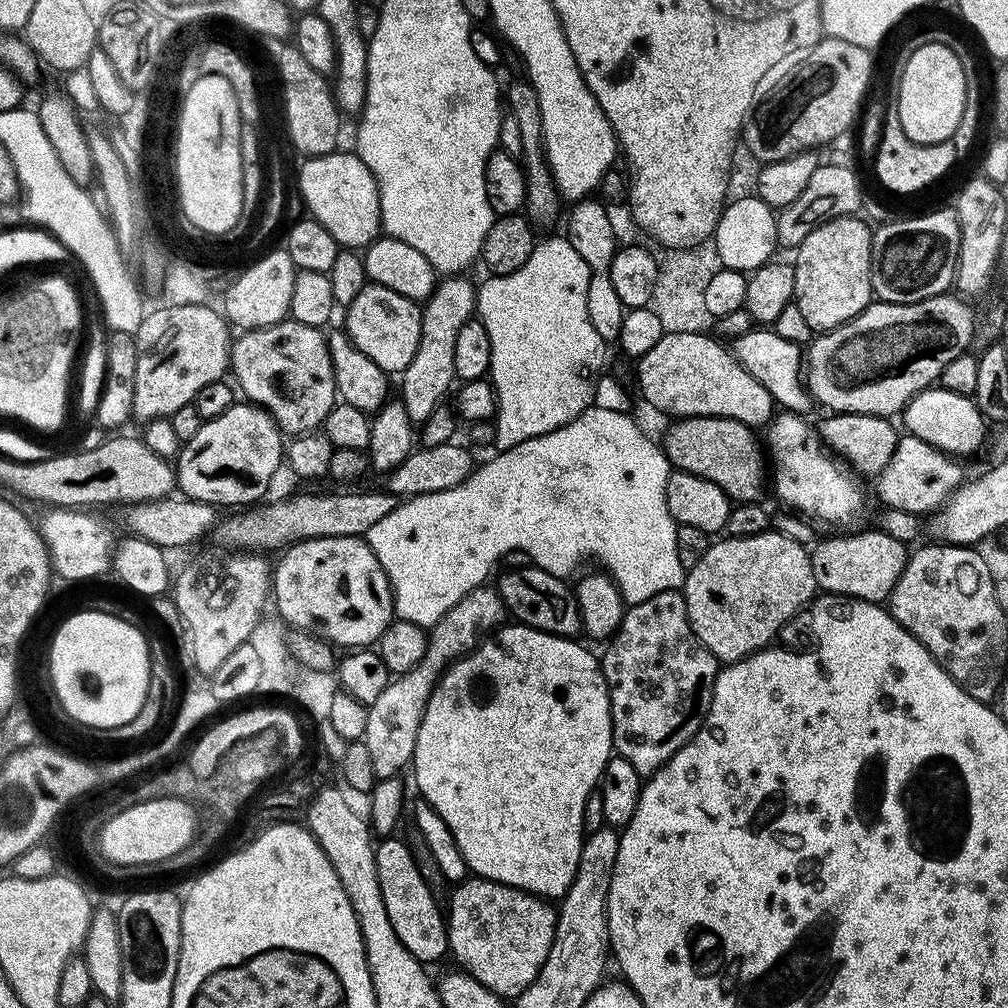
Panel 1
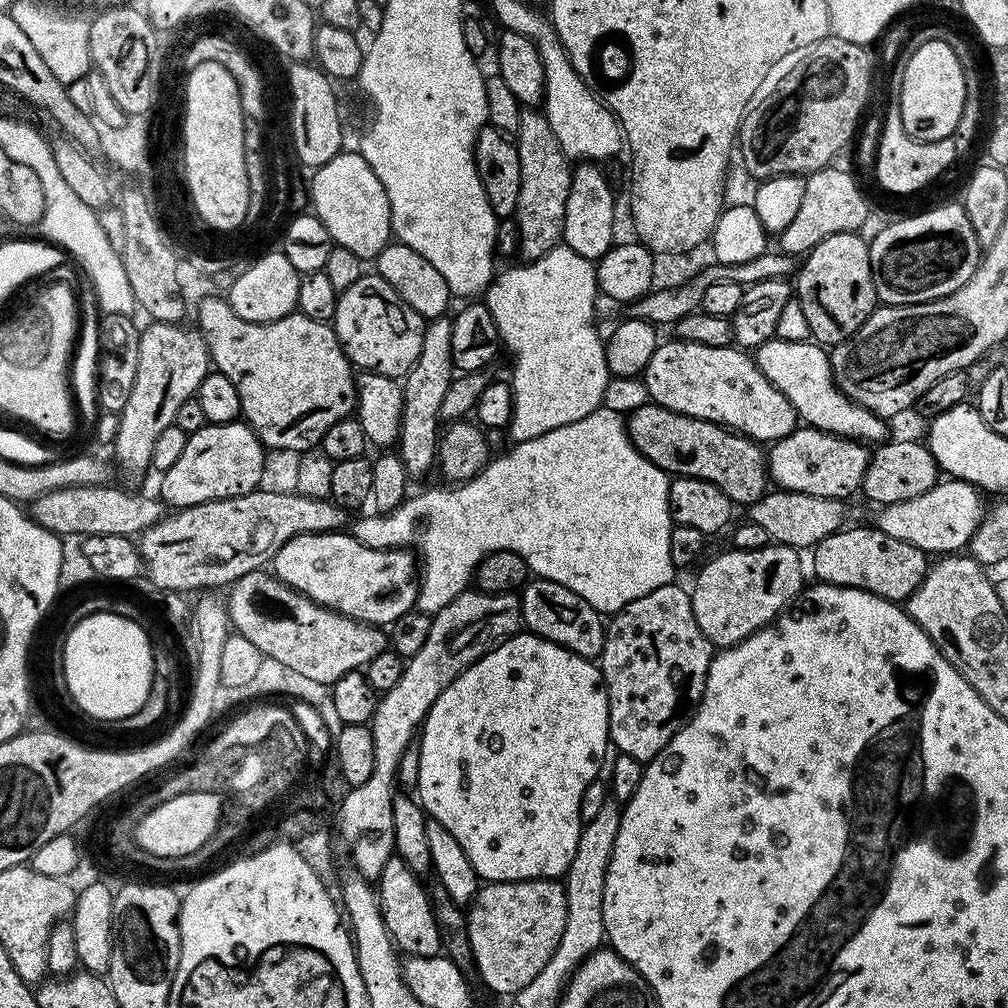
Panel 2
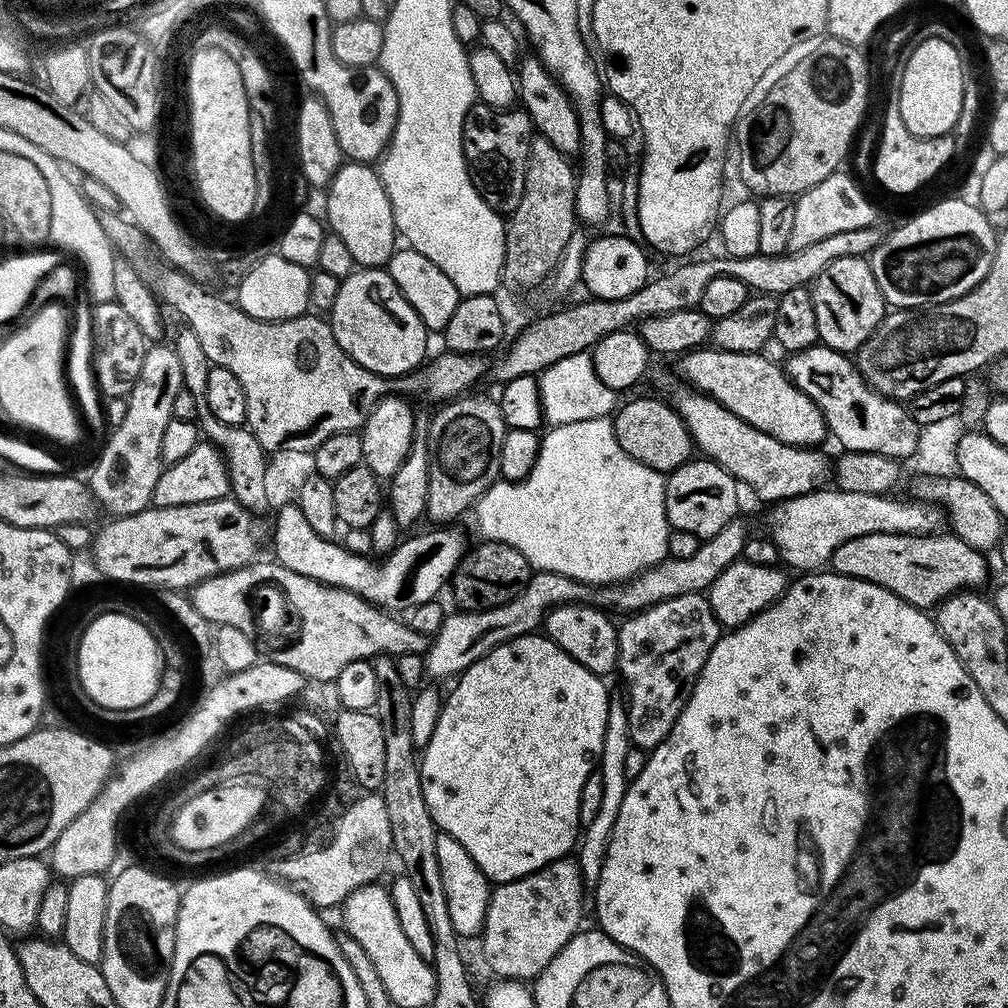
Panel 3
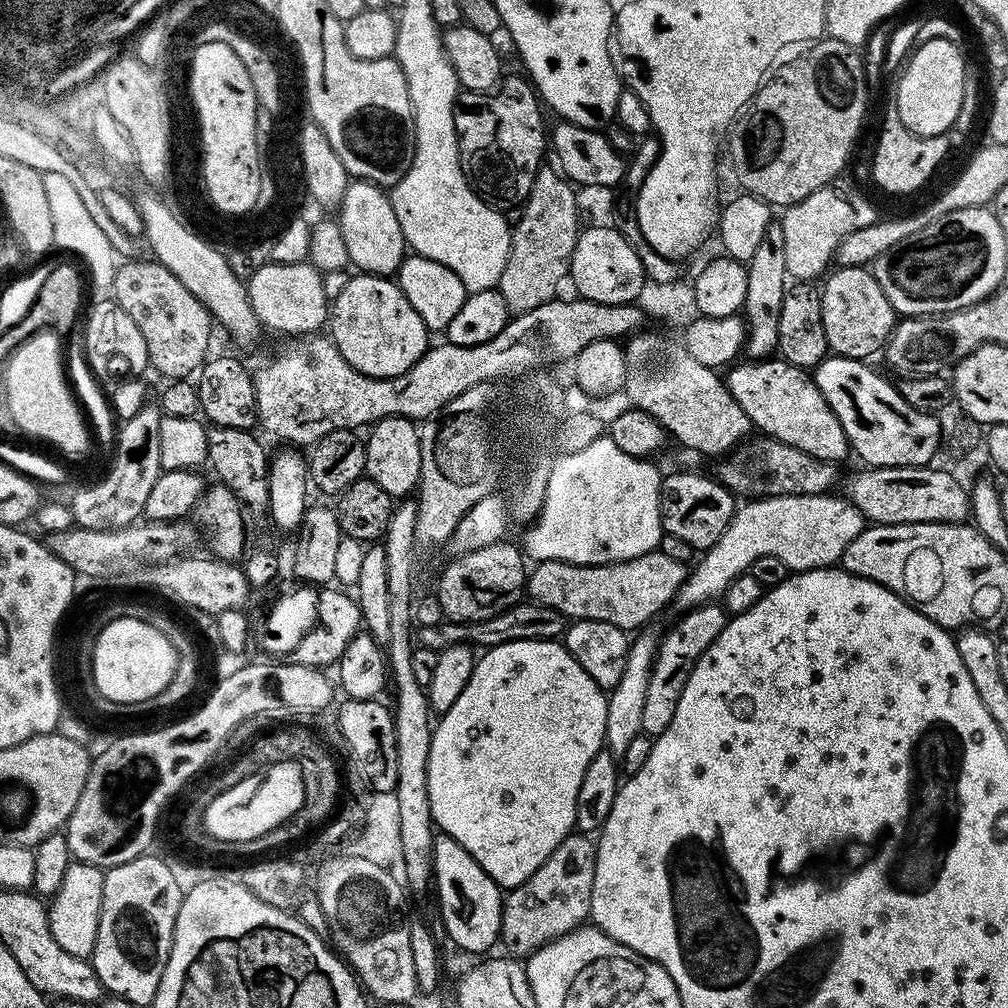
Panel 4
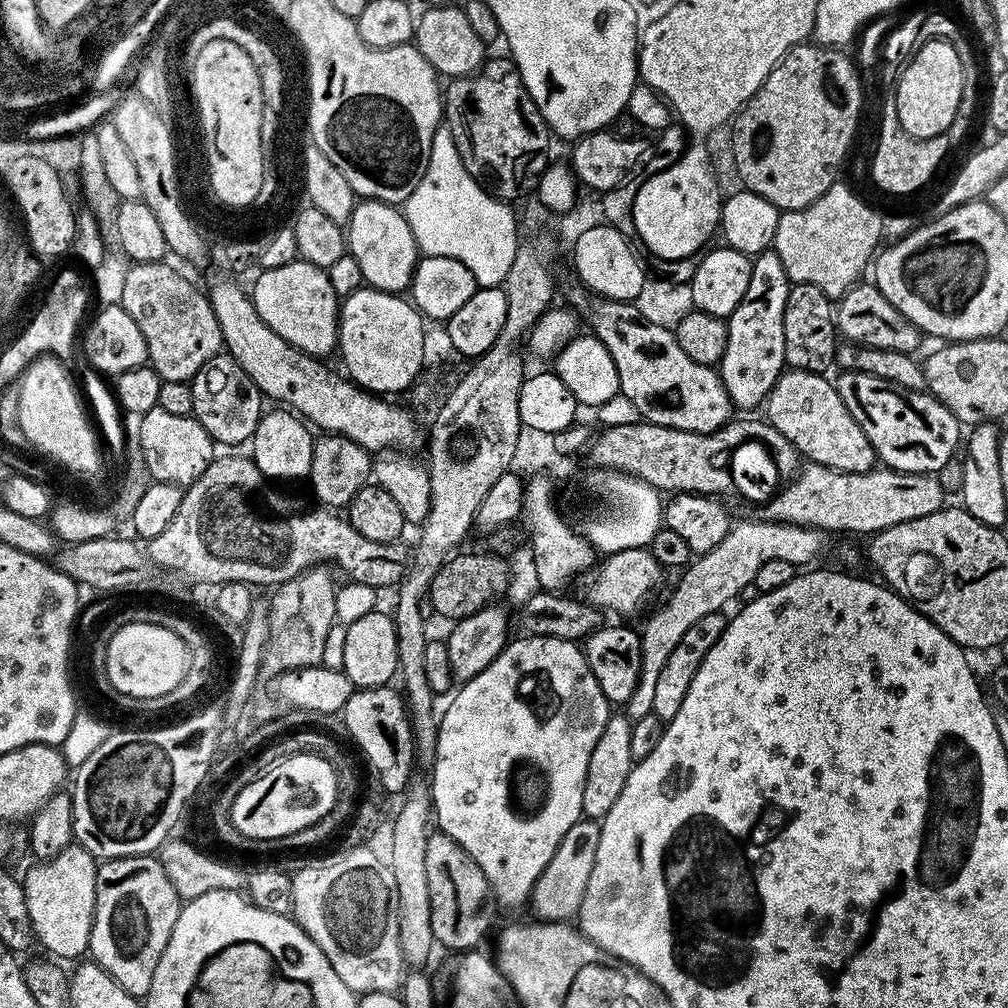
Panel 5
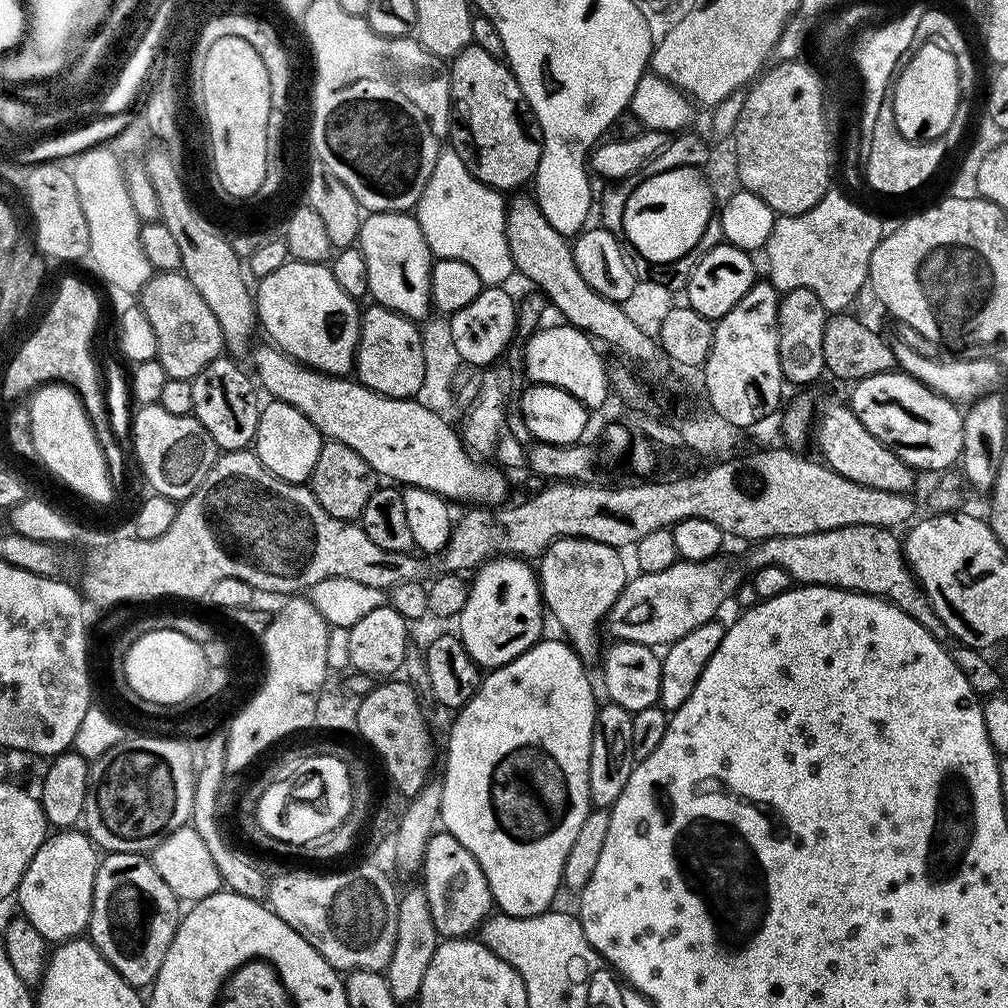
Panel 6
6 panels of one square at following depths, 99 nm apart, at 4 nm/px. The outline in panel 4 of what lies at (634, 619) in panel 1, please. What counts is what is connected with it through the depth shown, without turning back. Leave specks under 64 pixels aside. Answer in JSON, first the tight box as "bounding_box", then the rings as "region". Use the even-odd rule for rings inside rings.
{"bounding_box":[642,603,729,738],"region":[[[719,603],[703,604],[700,608],[689,608],[684,616],[665,636],[661,635],[656,650],[656,661],[650,674],[650,687],[646,690],[646,703],[642,709],[642,733],[653,738],[660,736],[670,721],[674,710],[678,710],[678,698],[686,690],[686,682],[702,654],[722,634],[728,625],[729,613]]]}

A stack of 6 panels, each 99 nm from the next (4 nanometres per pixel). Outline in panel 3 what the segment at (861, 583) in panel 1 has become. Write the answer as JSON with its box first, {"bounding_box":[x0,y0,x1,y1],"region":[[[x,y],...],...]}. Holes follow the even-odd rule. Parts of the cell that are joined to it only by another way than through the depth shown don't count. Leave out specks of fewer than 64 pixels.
{"bounding_box":[830,534,988,609],"region":[[[862,534],[862,538],[850,538],[850,542],[842,542],[838,550],[834,550],[830,561],[831,571],[844,577],[858,578],[866,582],[874,582],[910,602],[915,608],[935,609],[940,601],[956,592],[976,590],[988,576],[988,564],[985,553],[979,552],[974,546],[959,540],[955,534],[929,534],[911,536],[910,534]]]}

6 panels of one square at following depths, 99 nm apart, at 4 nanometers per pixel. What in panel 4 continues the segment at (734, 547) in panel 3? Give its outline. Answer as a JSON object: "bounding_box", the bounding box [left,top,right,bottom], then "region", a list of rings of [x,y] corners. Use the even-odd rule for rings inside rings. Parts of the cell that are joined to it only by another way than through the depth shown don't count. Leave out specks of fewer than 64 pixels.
{"bounding_box":[526,550,690,626],"region":[[[659,550],[647,552],[638,558],[630,558],[613,564],[571,564],[565,560],[542,560],[528,573],[526,592],[535,603],[558,610],[569,621],[591,618],[594,622],[610,622],[610,626],[629,626],[643,618],[644,612],[660,612],[676,599],[682,582],[690,571],[688,564],[677,562]]]}

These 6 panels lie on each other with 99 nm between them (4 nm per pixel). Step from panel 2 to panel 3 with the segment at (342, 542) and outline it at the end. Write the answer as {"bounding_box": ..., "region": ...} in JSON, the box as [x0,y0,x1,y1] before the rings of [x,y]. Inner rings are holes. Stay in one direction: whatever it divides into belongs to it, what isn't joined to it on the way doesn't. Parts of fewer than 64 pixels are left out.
{"bounding_box":[272,502,466,610],"region":[[[295,502],[282,506],[275,513],[275,516],[276,525],[272,528],[272,548],[276,551],[275,563],[281,564],[283,568],[294,570],[298,574],[306,574],[306,578],[314,578],[320,584],[333,584],[336,588],[345,588],[351,592],[357,592],[363,600],[368,600],[377,608],[385,610],[400,610],[396,608],[407,610],[413,604],[437,599],[443,588],[445,591],[446,585],[451,581],[452,573],[460,565],[460,560],[466,551],[465,545],[460,545],[459,534],[451,532],[451,527],[436,526],[433,527],[433,532],[420,532],[417,536],[410,537],[409,540],[408,537],[401,539],[393,551],[379,561],[381,562],[380,569],[376,569],[368,561],[367,555],[349,552],[343,543],[326,536],[320,536],[312,529],[310,522],[306,522],[306,518],[302,518],[302,510]]]}

